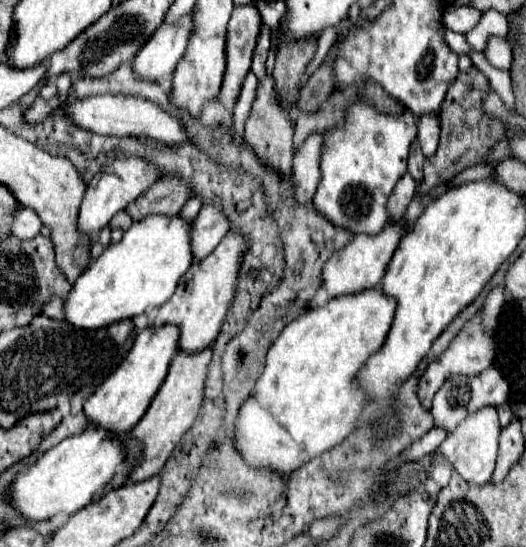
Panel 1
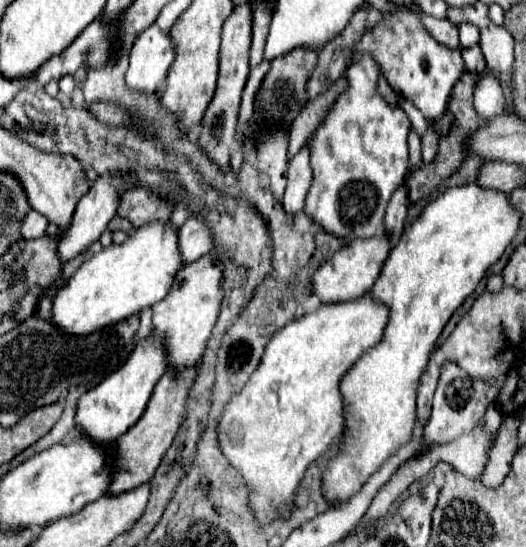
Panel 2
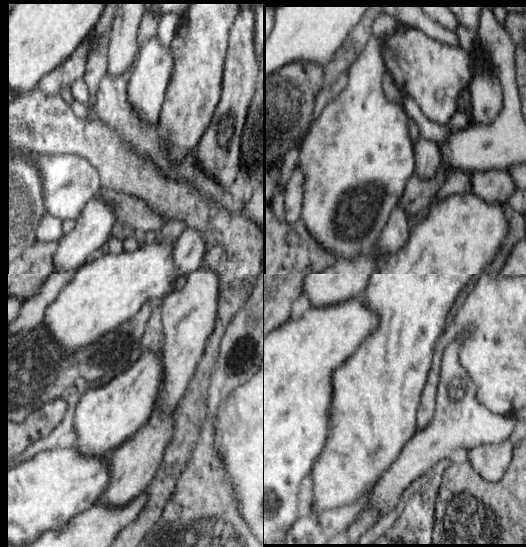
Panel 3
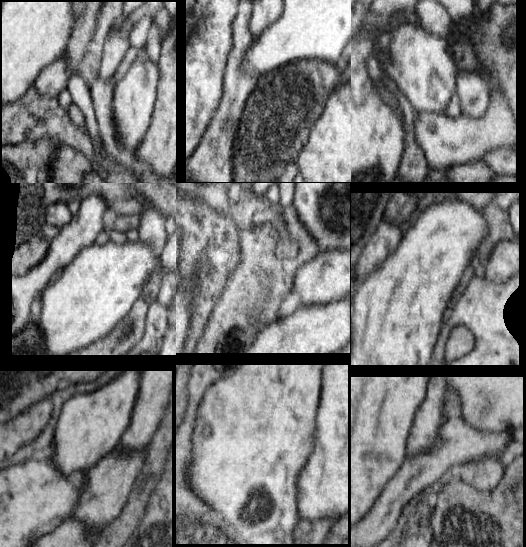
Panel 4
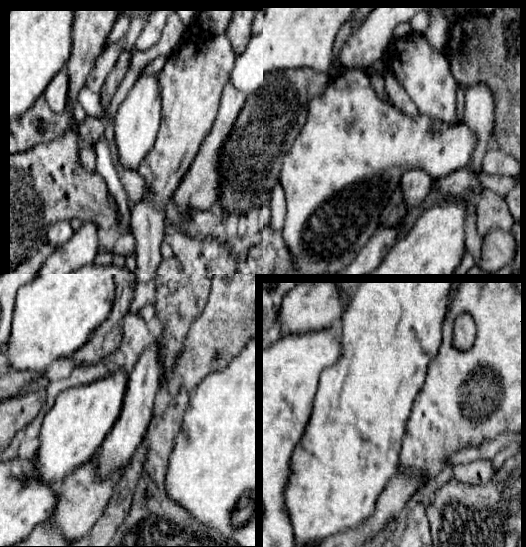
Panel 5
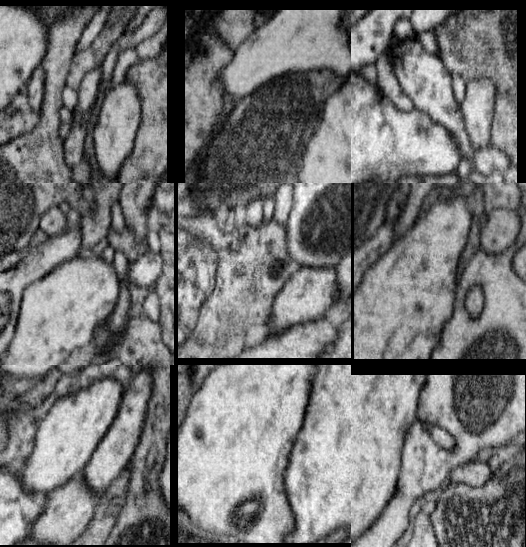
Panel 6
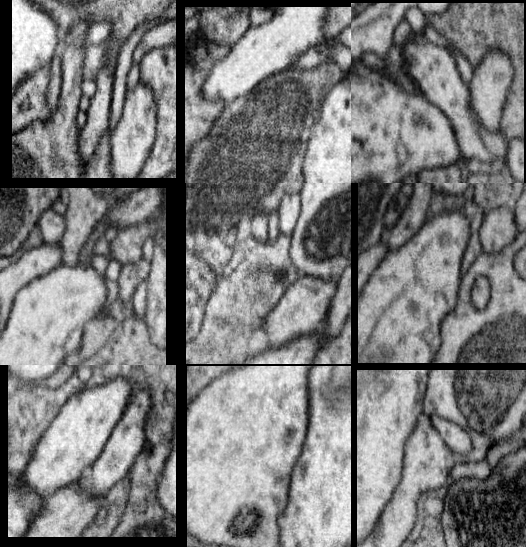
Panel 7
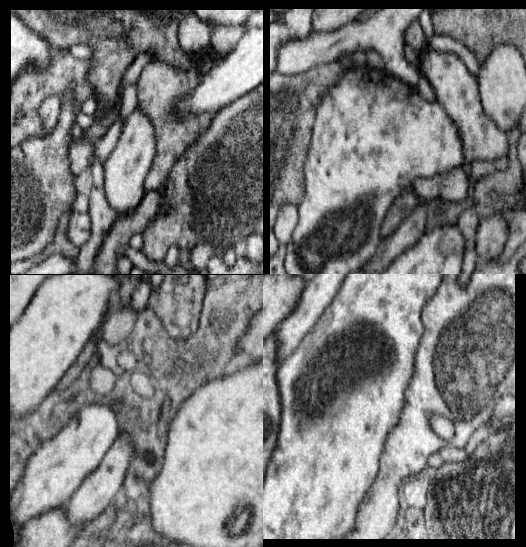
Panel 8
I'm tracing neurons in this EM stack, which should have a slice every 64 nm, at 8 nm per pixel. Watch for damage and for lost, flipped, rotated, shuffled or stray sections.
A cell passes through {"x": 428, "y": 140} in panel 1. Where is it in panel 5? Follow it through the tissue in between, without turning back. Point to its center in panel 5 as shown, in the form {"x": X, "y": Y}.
{"x": 416, "y": 185}

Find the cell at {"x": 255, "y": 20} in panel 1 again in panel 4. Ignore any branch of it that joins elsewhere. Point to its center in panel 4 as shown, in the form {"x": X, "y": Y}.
{"x": 210, "y": 166}

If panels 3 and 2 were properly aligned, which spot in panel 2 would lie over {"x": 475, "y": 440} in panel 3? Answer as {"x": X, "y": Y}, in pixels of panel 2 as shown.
{"x": 474, "y": 444}

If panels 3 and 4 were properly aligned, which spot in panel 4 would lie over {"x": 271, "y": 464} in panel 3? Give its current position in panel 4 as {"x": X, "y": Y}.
{"x": 267, "y": 465}

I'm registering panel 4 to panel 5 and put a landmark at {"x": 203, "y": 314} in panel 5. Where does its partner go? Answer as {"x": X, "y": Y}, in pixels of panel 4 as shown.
{"x": 211, "y": 304}

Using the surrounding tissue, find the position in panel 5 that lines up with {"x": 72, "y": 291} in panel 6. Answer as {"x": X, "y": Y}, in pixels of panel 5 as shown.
{"x": 65, "y": 289}

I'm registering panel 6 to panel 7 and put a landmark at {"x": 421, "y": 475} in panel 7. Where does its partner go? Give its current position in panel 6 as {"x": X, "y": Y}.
{"x": 414, "y": 480}

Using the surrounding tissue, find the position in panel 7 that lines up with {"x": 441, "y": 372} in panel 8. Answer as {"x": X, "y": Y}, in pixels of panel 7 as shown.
{"x": 458, "y": 385}

